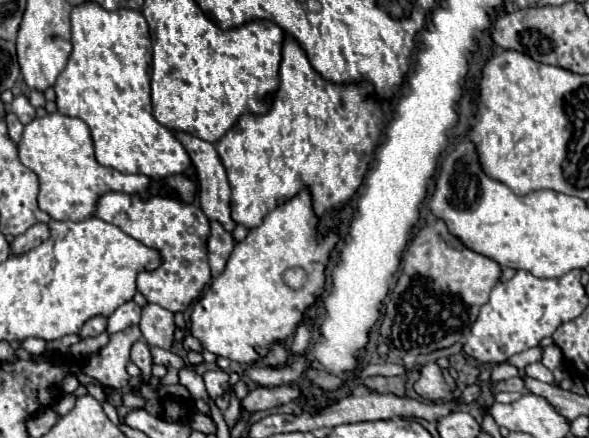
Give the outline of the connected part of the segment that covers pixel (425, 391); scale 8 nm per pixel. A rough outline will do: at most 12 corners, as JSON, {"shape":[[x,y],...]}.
{"shape":[[435,362],[421,368],[413,388],[433,402],[451,396],[443,370]]}

